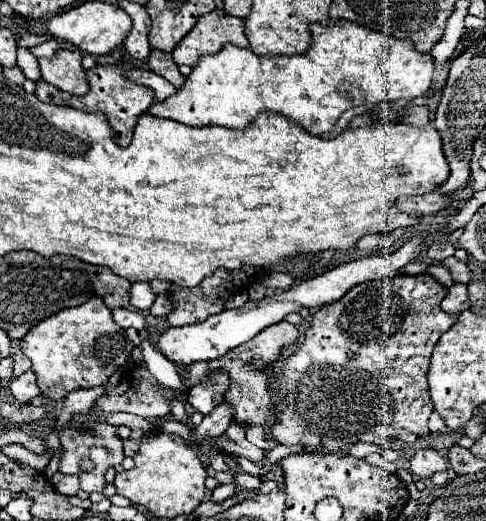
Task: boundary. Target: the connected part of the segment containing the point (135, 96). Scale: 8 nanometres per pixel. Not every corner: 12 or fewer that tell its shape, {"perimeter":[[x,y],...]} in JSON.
{"perimeter":[[96,64],[90,92],[38,82],[42,102],[102,112],[116,142],[130,144],[136,118],[154,104],[150,88],[126,78],[134,64]]}

